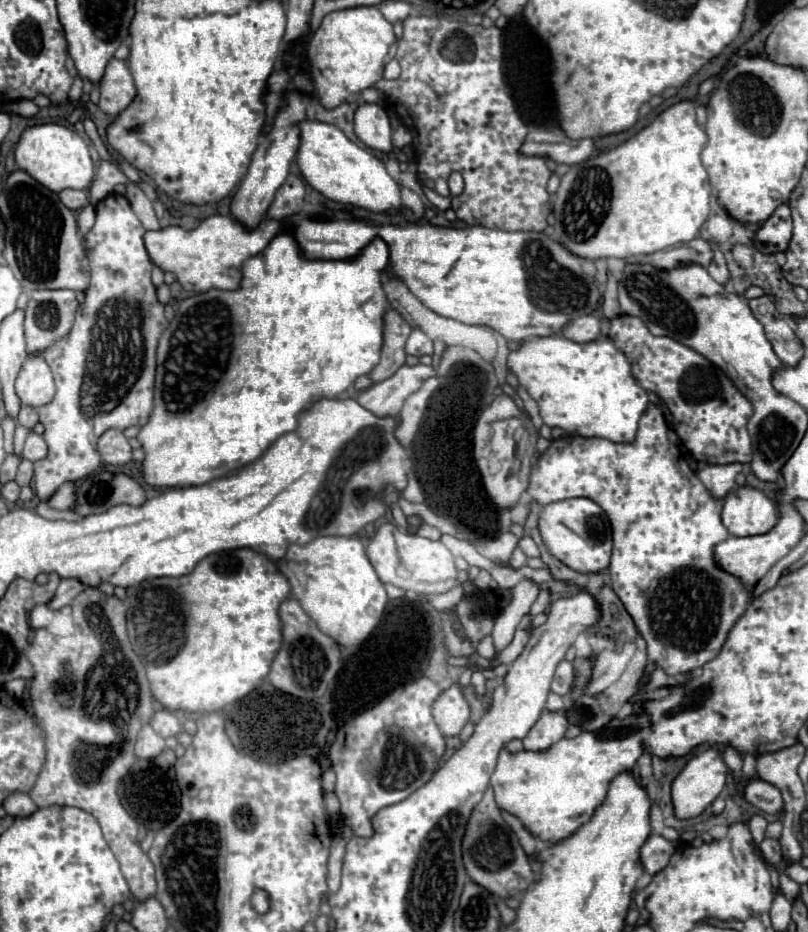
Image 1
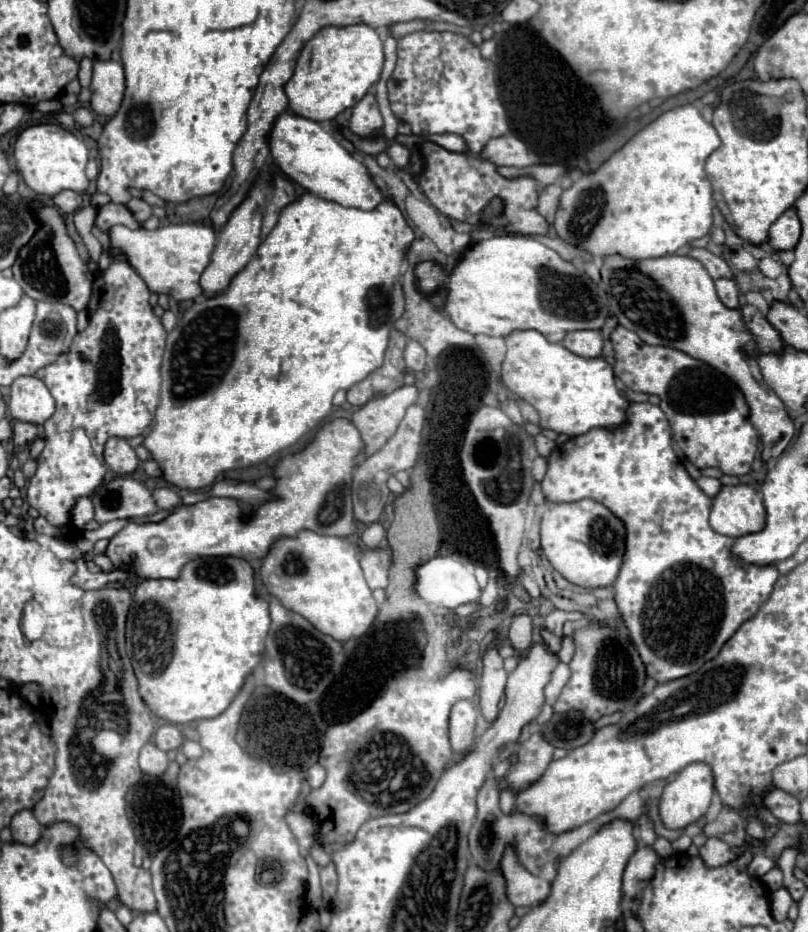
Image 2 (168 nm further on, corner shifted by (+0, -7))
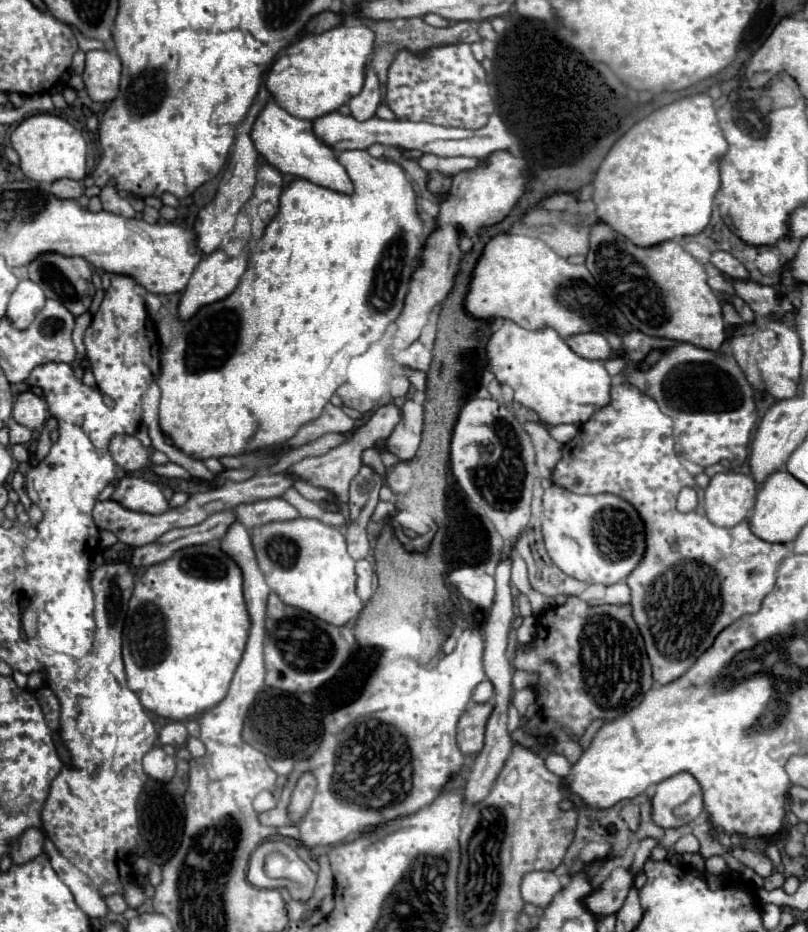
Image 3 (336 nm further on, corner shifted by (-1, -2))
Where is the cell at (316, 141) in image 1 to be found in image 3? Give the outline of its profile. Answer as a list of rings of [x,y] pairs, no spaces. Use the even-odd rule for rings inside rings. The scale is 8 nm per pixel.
[[[272,99],[266,103],[266,107],[258,113],[250,137],[254,141],[254,147],[262,157],[276,167],[282,173],[308,179],[316,185],[340,191],[340,193],[352,193],[352,183],[344,171],[344,167],[338,163],[334,151],[320,143],[316,135],[312,133],[312,121],[304,121],[298,117],[292,117],[282,107],[278,107]]]

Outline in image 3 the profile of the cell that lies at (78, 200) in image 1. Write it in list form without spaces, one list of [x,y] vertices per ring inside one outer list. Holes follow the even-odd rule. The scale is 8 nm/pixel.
[[[58,179],[52,183],[50,191],[60,197],[60,199],[80,199],[84,195],[84,187],[80,181],[72,181],[72,179]]]

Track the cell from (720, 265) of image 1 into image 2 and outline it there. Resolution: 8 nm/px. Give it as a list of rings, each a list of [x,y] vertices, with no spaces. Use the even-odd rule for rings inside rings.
[[[719,278],[715,280],[715,288],[717,288],[717,294],[721,298],[721,302],[729,308],[739,308],[739,290],[735,286],[735,280],[731,278]]]

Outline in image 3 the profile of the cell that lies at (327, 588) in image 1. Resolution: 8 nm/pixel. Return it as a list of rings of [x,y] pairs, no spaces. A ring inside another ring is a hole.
[[[306,517],[272,521],[248,531],[268,587],[284,603],[308,611],[332,625],[346,625],[358,617],[364,603],[356,595],[354,559],[346,551],[342,531],[318,519]]]

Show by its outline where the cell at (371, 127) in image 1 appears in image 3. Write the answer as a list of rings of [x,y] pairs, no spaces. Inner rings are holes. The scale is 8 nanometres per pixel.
[[[366,67],[366,79],[362,91],[348,101],[348,107],[352,111],[352,117],[358,121],[372,119],[376,109],[380,105],[380,81],[372,67]]]

